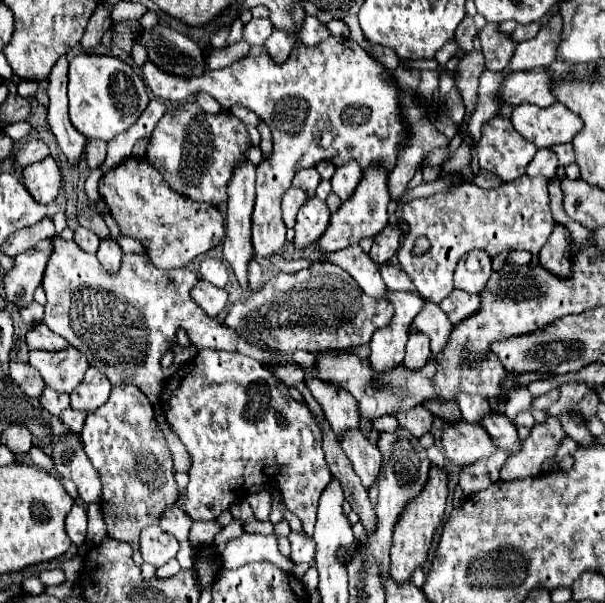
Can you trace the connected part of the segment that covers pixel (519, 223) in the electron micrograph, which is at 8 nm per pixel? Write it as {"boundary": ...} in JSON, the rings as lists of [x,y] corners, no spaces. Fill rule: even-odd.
{"boundary":[[[523,175],[515,181],[509,181],[497,189],[481,189],[473,183],[463,183],[459,189],[455,189],[455,193],[435,193],[431,197],[423,197],[423,199],[411,199],[403,205],[403,219],[409,223],[409,233],[403,237],[401,249],[397,253],[397,259],[401,263],[401,269],[413,279],[413,285],[417,287],[417,291],[427,297],[431,303],[441,303],[443,297],[447,297],[453,289],[453,273],[455,273],[455,265],[457,261],[471,249],[483,249],[487,251],[491,257],[499,255],[501,251],[531,251],[533,255],[537,255],[541,251],[541,247],[547,243],[555,221],[549,209],[549,179],[545,177],[529,177]],[[425,235],[431,243],[429,251],[423,255],[415,255],[413,247],[415,247],[415,239]]]}

